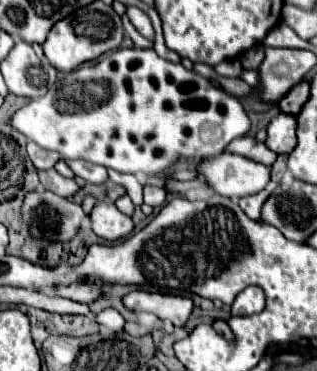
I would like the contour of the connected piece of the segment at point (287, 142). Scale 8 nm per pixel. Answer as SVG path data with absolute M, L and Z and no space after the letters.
M279 112L267 126L267 146L277 154L289 154L297 144L297 116Z

